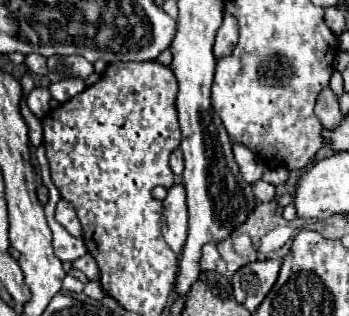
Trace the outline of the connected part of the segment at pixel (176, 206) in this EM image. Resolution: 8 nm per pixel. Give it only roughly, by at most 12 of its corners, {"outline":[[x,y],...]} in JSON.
{"outline":[[184,185],[162,201],[162,235],[172,251],[184,247],[188,209]]}

